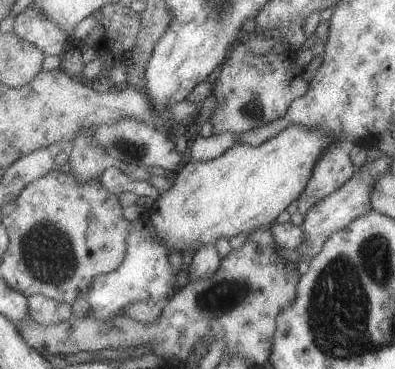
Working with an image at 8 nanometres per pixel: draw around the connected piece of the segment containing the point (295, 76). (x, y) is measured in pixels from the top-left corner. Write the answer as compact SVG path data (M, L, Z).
M239 41L216 74L217 87L213 95L217 104L209 117L213 133L249 132L287 115L291 103L310 89L301 69L295 67L298 59L297 51L282 43L266 55L257 55Z

